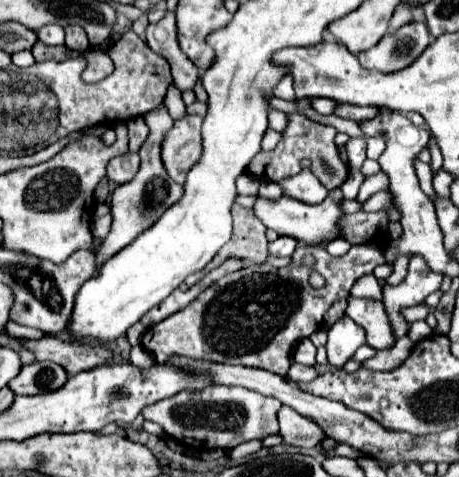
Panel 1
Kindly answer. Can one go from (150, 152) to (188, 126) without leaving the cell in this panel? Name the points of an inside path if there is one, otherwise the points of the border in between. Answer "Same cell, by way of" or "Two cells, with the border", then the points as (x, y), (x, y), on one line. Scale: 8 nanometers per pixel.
Two cells, with the border (175, 121), (172, 129), (165, 133), (164, 141), (161, 143), (161, 159), (168, 171), (169, 177), (175, 183), (184, 185)

